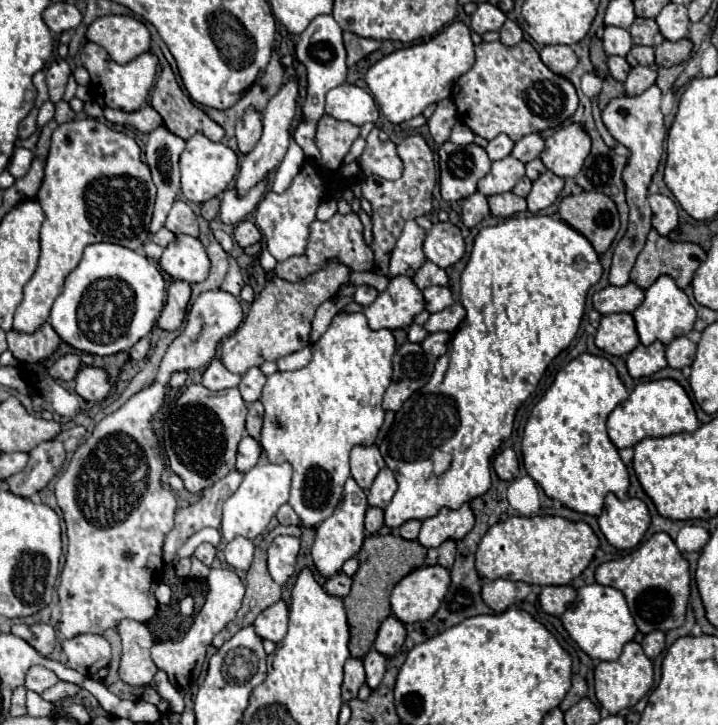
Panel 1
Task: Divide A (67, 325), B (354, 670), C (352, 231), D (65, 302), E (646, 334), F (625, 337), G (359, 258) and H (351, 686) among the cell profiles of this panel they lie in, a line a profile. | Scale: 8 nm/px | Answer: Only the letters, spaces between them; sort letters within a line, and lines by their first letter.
A D
B H
C G
E
F

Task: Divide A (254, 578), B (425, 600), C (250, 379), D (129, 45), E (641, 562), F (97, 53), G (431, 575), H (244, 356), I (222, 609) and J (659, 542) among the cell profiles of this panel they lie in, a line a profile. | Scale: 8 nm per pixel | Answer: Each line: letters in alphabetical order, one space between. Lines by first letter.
A
B G
C
D
E J
F
H
I

